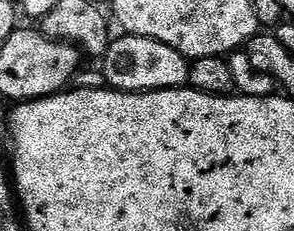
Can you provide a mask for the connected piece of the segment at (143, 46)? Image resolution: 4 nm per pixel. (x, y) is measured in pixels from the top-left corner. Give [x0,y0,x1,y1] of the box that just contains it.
[101,34,190,93]

